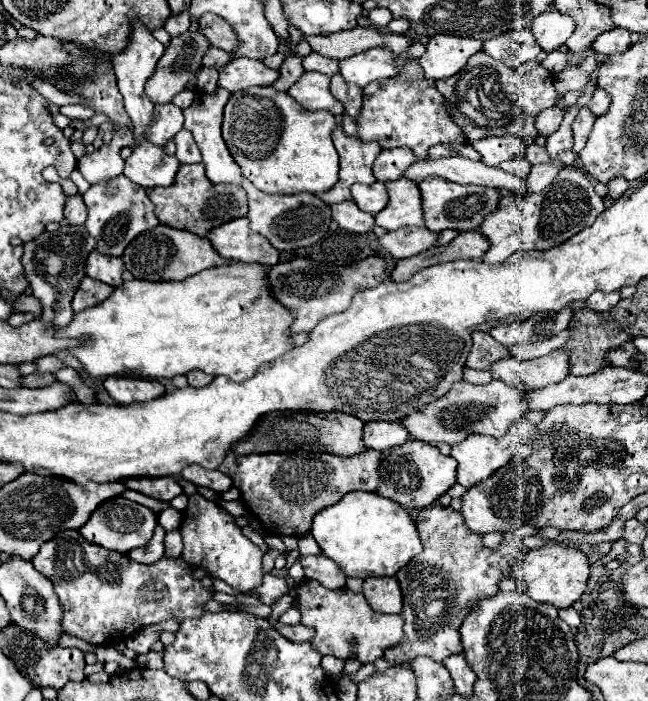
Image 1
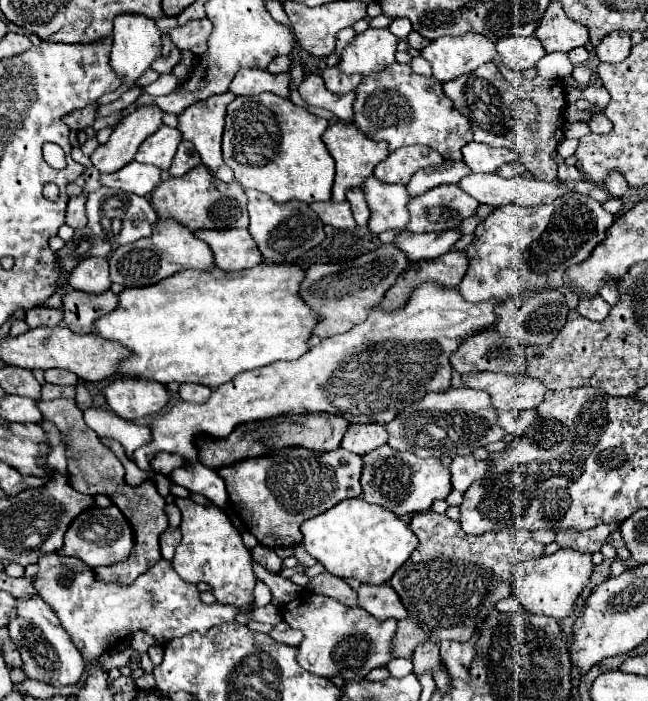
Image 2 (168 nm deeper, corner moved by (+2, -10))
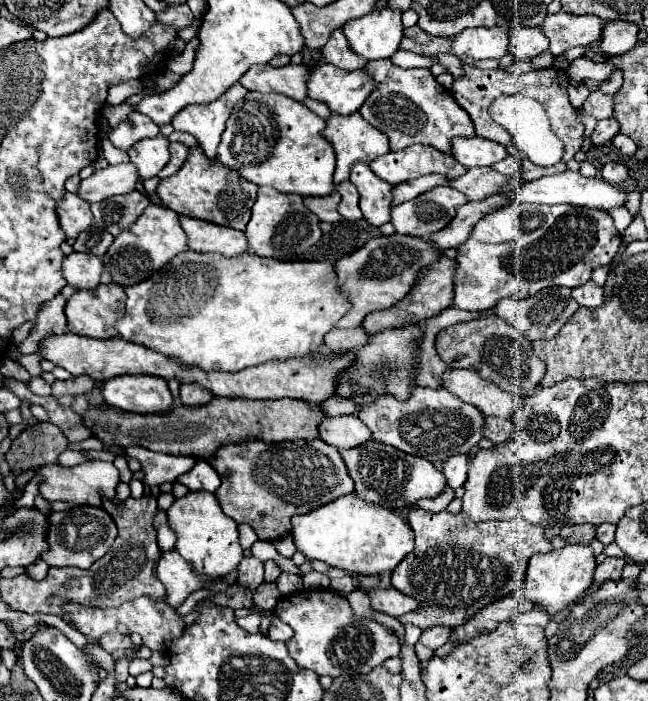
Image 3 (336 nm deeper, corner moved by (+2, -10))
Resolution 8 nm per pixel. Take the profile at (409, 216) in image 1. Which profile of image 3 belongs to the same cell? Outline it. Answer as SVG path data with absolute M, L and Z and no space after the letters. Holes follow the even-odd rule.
M354 163L350 181L360 193L360 209L364 213L364 219L374 227L390 223L392 185L376 177L364 163Z

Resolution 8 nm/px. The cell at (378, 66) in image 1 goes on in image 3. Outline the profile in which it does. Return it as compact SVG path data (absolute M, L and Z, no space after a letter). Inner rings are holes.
M384 7L346 23L342 31L356 55L366 61L374 61L388 59L398 51L404 27L400 21L400 11Z

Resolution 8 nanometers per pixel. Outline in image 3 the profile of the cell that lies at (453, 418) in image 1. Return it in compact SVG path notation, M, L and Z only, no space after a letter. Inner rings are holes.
M416 387L414 395L410 395L408 401L398 401L396 397L388 395L382 399L376 399L372 405L362 407L358 417L372 429L374 439L386 445L392 445L404 453L410 455L418 455L424 457L428 461L446 461L452 455L460 455L460 453L468 453L472 451L478 441L484 437L484 415L478 407L462 401L460 397L452 395L448 389L440 387L440 389L428 389L428 387Z

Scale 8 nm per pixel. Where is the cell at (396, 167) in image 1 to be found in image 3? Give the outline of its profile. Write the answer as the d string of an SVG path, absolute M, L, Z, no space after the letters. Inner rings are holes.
M422 145L406 147L398 153L390 151L374 159L370 163L370 169L390 185L398 185L428 173L442 173L442 175L448 175L450 179L456 179L468 171L452 155L434 151L432 147L422 147Z

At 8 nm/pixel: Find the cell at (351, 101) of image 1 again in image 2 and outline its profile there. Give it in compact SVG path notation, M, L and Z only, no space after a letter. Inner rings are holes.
M338 63L332 67L324 67L322 77L326 81L326 87L334 93L354 91L358 87L358 83L362 81L360 75L342 75L342 71L338 71Z

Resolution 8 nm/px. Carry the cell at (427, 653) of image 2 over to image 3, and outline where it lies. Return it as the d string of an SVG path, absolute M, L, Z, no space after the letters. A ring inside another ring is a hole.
M432 627L432 629L426 629L422 635L420 635L420 643L424 647L430 647L430 649L438 649L442 647L450 637L450 631L442 629L442 627Z

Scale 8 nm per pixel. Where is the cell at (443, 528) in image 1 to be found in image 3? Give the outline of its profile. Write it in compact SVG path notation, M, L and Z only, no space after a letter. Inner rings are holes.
M412 509L408 513L408 523L414 531L414 551L402 559L402 563L392 573L392 585L418 601L418 609L400 619L402 625L416 625L420 629L428 627L458 627L468 623L482 607L518 591L524 583L528 559L534 553L548 553L552 549L550 541L544 537L544 529L526 523L524 519L512 521L484 521L466 523L462 513L452 515L448 511L428 513L424 509Z

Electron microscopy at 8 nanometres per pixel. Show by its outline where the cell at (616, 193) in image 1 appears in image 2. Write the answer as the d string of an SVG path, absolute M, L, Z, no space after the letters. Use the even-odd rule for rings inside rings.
M612 171L610 177L604 179L604 187L616 197L626 195L626 191L628 191L628 183L626 183L626 179L624 179L624 175L620 171Z

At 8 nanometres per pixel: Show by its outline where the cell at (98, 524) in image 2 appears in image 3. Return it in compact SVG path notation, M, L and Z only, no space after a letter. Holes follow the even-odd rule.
M74 507L70 511L52 513L50 515L50 531L48 531L48 543L50 549L42 557L50 567L80 567L88 569L94 561L106 555L106 551L112 547L114 539L118 535L114 519L100 507Z

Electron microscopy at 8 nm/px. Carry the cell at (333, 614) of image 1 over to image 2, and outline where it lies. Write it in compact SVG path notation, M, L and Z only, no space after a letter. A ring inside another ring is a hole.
M300 591L294 601L284 605L282 609L284 621L292 629L300 629L304 633L302 643L298 645L298 663L320 677L342 677L344 681L356 681L364 679L374 667L388 665L394 655L394 633L396 633L396 621L394 619L374 619L368 611L362 611L360 607L346 607L336 599L330 599L326 595Z

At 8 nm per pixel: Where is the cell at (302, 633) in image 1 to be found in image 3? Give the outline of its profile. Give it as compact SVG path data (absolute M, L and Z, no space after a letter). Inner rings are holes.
M272 615L272 625L270 625L270 629L268 629L268 637L270 637L272 641L288 641L288 639L294 637L294 631L292 631L286 623L282 623L280 619L276 619L276 617Z

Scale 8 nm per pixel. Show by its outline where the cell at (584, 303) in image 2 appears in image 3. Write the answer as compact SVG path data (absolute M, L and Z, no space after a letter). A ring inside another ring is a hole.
M592 281L572 289L572 297L578 301L580 307L586 307L586 309L598 309L604 305L604 289L594 285Z

